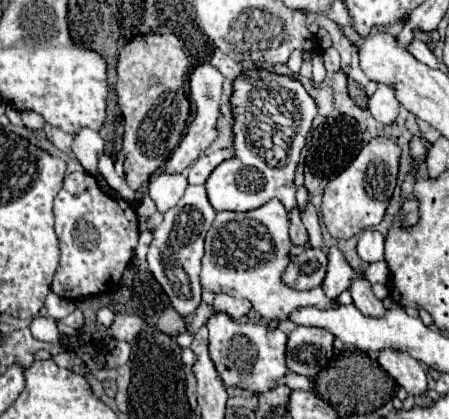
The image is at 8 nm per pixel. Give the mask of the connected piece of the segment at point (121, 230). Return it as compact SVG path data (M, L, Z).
M70 173L54 199L56 235L60 239L60 265L51 291L64 299L82 299L120 288L122 273L138 245L138 219L124 199L106 195L90 173Z

